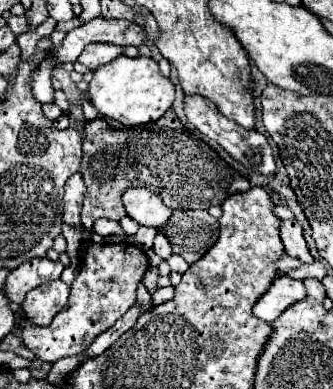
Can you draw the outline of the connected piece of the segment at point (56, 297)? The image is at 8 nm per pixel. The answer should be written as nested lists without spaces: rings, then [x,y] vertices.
[[[57,279],[31,289],[21,307],[35,325],[47,325],[63,309],[67,299],[69,299],[69,285]]]

